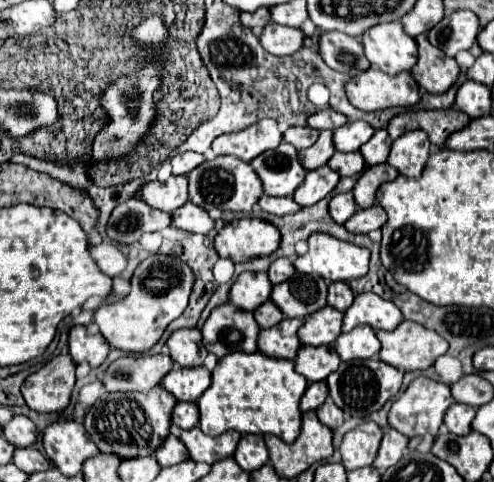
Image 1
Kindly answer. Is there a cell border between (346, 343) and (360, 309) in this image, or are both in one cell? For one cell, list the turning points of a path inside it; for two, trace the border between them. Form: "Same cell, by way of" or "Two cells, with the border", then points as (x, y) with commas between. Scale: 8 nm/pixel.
Two cells, with the border (341, 332), (350, 332), (354, 327), (363, 324), (369, 325), (370, 327), (372, 327), (372, 329), (375, 330)

